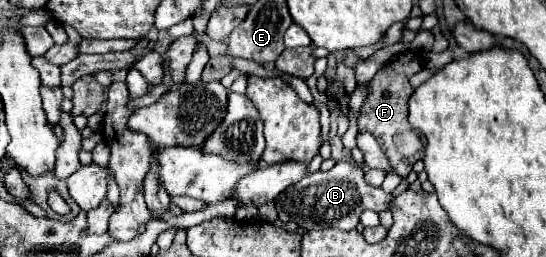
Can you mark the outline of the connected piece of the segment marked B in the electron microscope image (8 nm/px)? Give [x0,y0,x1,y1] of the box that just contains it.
[275,162,393,230]

